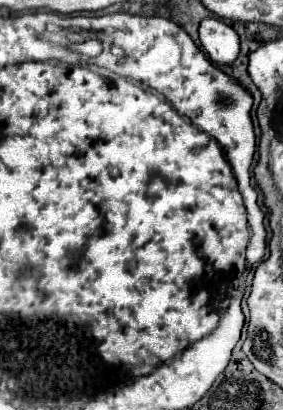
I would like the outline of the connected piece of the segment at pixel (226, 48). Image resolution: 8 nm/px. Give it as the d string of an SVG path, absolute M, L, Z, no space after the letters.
M206 18L200 24L200 42L208 52L210 60L216 64L230 64L240 52L240 40L232 26L220 22L218 18Z

